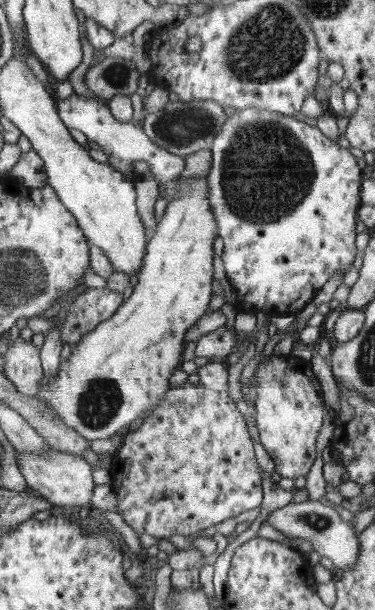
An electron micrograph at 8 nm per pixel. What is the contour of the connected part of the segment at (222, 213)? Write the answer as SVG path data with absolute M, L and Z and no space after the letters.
M252 107L237 108L234 114L229 116L227 123L220 129L217 138L213 143L211 151L213 153L212 169L209 175L209 187L213 214L218 221L218 236L224 242L224 249L221 255L226 271L226 276L236 293L236 300L240 306L236 312L263 314L296 314L300 311L313 294L335 274L341 270L342 274L351 266L353 256L355 256L355 210L359 206L359 168L355 166L355 158L349 154L345 148L339 148L337 143L333 144L329 138L325 138L317 127L307 126L304 122L294 120L291 116L265 110L253 109Z

